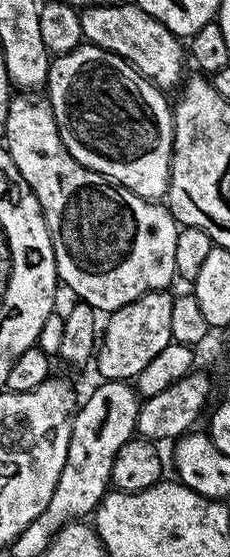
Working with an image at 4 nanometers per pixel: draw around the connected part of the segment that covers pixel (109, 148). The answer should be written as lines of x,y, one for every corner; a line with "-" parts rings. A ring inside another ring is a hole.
83,43
77,45
72,51
57,54
50,62
50,70
48,71
48,79
44,86
45,92
50,92
48,96
48,104
54,118
56,119
56,127
60,131
60,139
64,143
64,147
68,147
68,151
76,160
85,168
91,169
93,173
99,173
101,177
107,178
117,184
131,189
136,195
140,195
145,201
161,202
163,198
170,192
170,164
172,163
172,147
174,146
174,110
171,102
166,102
167,94
159,89
152,80
138,72
129,62
112,51
102,50
99,46

